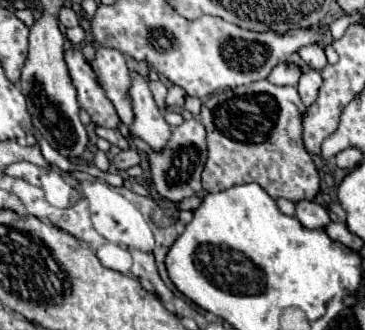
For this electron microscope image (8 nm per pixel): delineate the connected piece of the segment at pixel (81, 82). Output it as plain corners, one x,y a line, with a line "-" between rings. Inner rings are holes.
68,49
64,53
64,61
68,65
70,77
74,81
74,87
78,91
78,103
88,111
94,125
116,129
120,119
112,105
112,101
106,97
104,89
100,87
100,81
90,67
90,63
84,59
80,49

